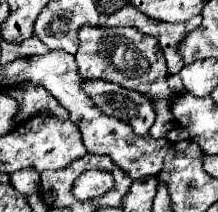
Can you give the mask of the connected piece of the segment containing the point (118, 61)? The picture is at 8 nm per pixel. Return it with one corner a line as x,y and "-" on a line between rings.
82,27
78,33
80,47
74,55
78,61
78,71
84,79
104,79
122,85
124,89
138,91
152,101
156,123
150,129
152,137
166,137
168,131
176,127
176,119
170,111
172,91
168,87
168,69
156,37
144,35
138,29
130,27
116,27
116,29
102,29
102,27

